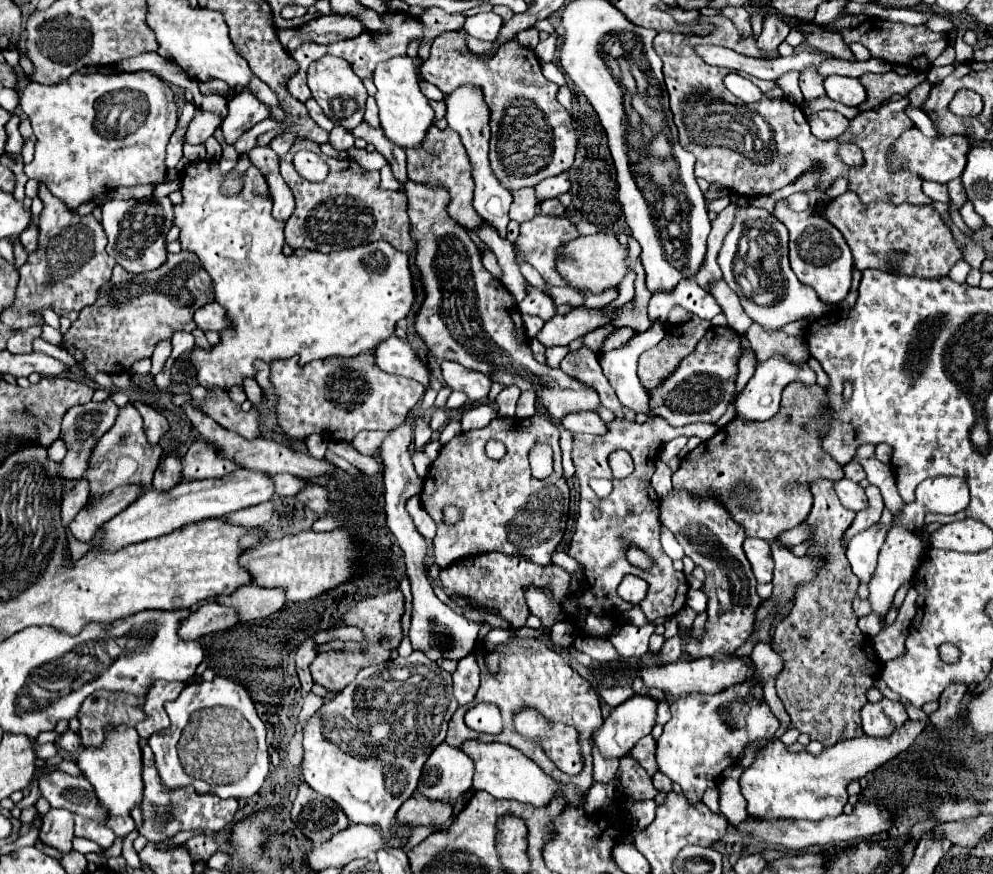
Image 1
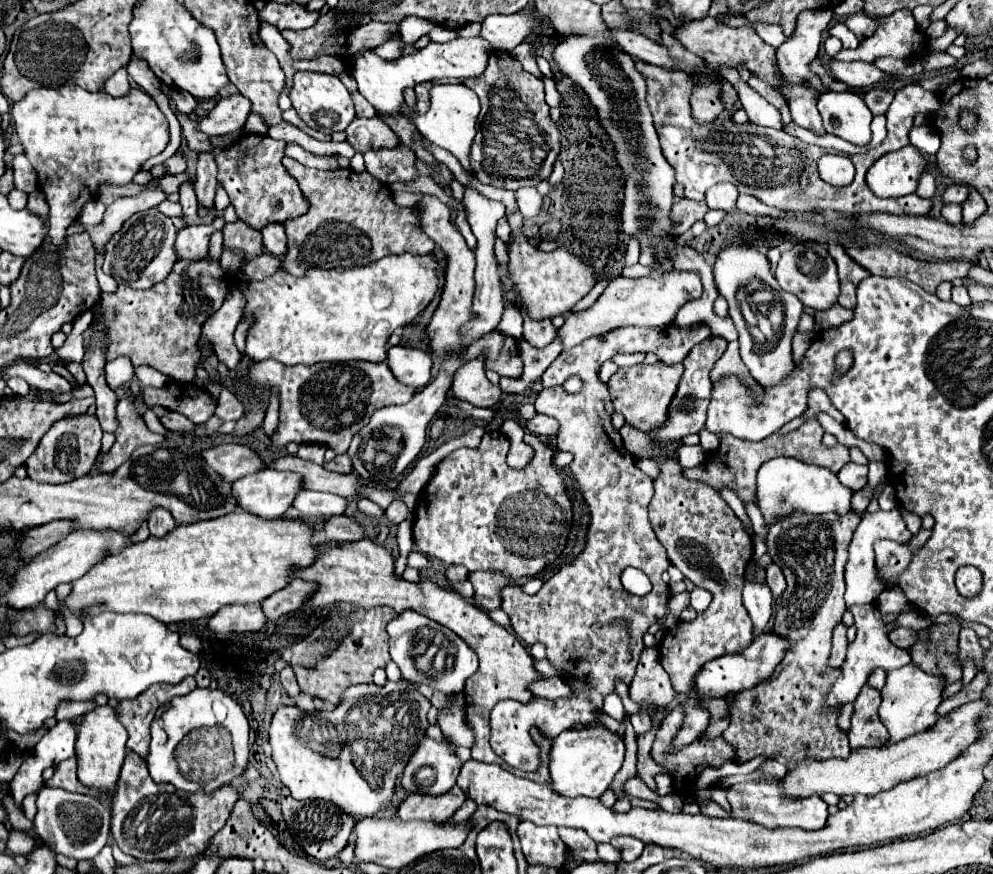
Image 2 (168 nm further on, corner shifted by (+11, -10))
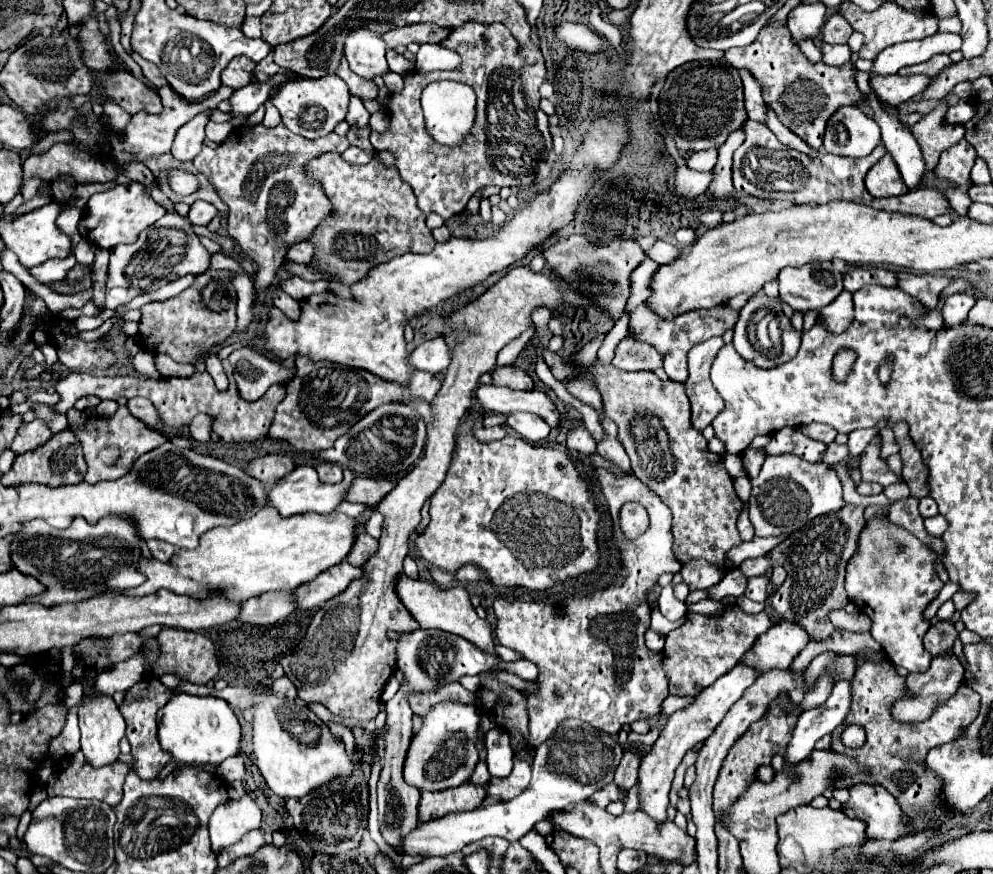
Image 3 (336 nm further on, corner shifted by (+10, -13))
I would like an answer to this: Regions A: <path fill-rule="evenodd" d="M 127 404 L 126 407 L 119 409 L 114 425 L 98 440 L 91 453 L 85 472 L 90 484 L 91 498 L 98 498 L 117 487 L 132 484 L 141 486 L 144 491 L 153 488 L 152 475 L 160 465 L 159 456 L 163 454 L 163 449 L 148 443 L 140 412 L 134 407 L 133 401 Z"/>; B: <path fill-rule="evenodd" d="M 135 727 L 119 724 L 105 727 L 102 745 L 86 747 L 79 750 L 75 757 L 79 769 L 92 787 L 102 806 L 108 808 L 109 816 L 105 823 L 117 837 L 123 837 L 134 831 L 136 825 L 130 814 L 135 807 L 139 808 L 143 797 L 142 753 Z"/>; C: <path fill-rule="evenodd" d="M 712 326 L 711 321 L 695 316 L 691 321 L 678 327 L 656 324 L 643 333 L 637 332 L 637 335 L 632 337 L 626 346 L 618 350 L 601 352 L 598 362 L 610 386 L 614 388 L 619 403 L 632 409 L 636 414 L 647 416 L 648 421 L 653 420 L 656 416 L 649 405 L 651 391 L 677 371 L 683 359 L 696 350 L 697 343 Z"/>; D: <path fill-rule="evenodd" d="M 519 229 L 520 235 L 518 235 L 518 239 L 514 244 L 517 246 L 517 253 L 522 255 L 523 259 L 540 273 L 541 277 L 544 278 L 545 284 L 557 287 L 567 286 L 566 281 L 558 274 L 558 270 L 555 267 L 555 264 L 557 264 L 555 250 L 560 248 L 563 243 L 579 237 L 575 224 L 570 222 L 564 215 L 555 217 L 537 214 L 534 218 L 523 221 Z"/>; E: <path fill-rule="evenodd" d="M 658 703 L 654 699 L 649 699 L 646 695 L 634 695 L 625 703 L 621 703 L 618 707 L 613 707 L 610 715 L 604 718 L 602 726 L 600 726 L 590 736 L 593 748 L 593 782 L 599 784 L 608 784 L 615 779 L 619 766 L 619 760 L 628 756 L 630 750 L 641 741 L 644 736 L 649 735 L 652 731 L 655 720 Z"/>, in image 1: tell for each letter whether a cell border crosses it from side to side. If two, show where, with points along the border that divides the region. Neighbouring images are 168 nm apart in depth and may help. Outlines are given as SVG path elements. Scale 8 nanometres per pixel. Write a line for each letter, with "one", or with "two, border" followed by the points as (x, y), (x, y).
A: one
B: one
C: two, border (667, 326), (661, 341), (647, 348), (637, 359), (636, 374), (642, 388), (649, 395)
D: one
E: two, border (594, 747), (602, 757), (618, 760)

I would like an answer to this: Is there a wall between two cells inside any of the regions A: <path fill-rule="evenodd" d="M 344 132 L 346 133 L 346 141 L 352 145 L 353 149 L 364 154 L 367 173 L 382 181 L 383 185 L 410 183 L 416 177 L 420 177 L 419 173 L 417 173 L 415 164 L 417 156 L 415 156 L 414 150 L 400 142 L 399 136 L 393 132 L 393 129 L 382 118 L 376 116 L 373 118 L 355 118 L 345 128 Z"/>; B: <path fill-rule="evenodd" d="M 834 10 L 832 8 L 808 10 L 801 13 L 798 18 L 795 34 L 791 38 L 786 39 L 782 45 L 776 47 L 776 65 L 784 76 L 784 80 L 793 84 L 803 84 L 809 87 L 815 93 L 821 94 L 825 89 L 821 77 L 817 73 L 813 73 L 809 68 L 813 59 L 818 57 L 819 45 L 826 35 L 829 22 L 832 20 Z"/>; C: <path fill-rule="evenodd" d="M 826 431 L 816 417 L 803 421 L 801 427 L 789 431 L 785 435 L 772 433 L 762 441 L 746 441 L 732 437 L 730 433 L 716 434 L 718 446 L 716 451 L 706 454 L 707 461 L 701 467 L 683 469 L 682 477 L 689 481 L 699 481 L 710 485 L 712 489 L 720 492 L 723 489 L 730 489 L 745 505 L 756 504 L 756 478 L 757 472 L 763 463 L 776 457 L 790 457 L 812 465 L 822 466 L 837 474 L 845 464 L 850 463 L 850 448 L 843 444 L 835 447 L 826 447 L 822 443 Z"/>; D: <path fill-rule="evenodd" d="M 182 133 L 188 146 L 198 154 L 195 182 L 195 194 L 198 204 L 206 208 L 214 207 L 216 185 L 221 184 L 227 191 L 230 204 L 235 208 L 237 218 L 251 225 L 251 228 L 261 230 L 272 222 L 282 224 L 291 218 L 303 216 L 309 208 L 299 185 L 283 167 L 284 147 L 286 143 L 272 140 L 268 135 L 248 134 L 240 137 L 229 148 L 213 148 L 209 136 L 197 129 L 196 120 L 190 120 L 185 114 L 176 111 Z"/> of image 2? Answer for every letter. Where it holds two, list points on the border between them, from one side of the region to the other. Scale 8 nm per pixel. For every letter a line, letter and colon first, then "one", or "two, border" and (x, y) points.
A: two, border (399, 142), (390, 148), (368, 150), (363, 153)
B: one
C: one
D: two, border (198, 154), (202, 151), (208, 151), (214, 158), (217, 165), (216, 180), (218, 183)

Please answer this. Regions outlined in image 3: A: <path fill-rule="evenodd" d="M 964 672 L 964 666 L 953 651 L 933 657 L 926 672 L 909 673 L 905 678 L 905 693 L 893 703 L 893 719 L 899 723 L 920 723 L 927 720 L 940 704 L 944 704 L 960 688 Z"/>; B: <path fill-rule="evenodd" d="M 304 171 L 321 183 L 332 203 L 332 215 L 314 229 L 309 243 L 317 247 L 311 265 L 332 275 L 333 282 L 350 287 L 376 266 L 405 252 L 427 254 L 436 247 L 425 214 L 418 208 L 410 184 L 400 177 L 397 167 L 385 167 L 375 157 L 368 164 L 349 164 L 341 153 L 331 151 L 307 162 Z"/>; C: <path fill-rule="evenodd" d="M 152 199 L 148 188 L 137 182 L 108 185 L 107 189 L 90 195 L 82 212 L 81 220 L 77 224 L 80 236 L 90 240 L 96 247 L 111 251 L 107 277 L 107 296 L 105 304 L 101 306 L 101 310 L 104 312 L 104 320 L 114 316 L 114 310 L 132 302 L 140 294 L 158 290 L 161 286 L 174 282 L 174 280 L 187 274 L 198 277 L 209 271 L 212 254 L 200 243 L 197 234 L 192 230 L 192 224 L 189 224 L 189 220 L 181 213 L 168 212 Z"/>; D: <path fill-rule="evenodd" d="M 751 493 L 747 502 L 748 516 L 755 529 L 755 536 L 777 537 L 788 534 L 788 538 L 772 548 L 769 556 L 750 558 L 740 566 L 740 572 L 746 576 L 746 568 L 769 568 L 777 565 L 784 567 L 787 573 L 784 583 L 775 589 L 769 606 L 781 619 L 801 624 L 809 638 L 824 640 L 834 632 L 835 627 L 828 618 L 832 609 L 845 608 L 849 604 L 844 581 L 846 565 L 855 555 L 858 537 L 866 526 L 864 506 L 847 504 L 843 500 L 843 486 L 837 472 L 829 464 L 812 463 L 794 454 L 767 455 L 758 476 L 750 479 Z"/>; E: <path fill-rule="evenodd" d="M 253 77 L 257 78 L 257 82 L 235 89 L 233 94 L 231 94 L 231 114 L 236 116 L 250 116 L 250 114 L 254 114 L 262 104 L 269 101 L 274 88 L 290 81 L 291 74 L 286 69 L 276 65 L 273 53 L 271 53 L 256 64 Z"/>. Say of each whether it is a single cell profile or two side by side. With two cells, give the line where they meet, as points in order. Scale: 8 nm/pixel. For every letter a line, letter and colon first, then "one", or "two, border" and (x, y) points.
A: one
B: one
C: two, border (166, 210), (156, 222), (144, 229), (133, 242), (120, 243), (112, 251)
D: two, border (844, 502), (836, 511), (817, 515), (788, 534)
E: two, border (287, 72), (279, 72), (266, 80), (257, 81)

